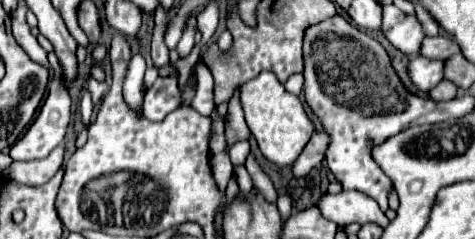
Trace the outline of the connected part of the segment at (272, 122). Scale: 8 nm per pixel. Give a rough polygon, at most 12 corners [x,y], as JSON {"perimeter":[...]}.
{"perimeter":[[273,72],[241,84],[261,154],[293,166],[315,132]]}

